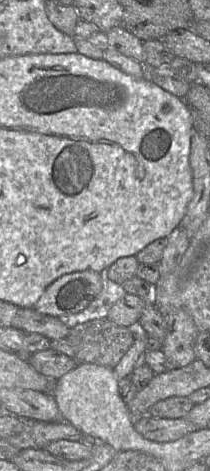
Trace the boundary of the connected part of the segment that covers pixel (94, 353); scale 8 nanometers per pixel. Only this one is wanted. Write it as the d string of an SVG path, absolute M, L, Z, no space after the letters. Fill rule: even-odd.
M107 318L80 323L70 329L66 339L75 351L78 364L91 363L114 369L134 343L134 336L127 327L119 326Z

